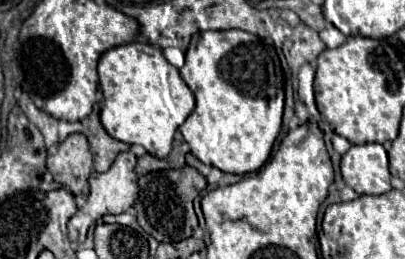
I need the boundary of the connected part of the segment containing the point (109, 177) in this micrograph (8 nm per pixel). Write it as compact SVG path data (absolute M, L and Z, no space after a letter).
M126 151L120 153L114 161L114 165L106 173L92 173L90 175L90 197L86 205L82 207L67 223L68 238L71 242L82 243L86 240L88 229L97 222L100 217L108 213L124 213L128 211L136 197L138 197L138 177L135 172L137 157L134 153Z

